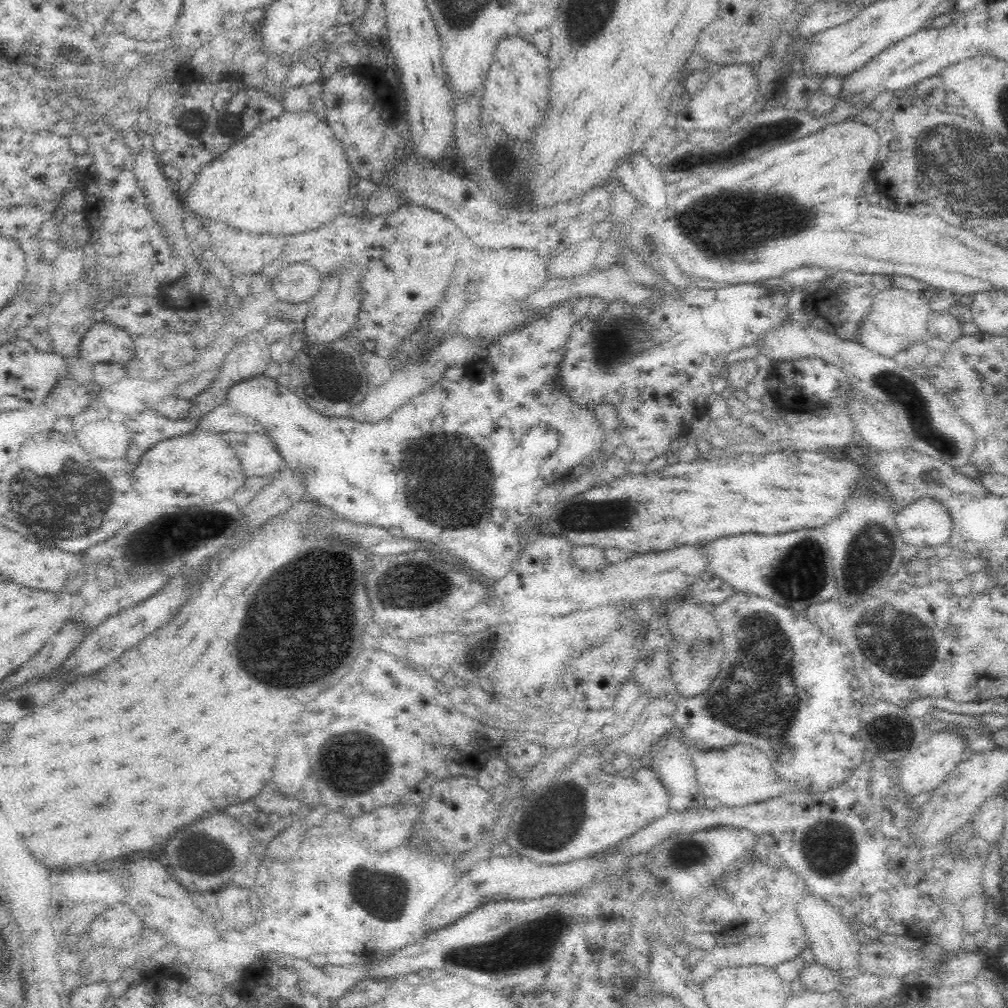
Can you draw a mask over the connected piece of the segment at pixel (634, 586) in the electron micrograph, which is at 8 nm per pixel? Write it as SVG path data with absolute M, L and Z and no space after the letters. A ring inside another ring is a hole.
M531 522L529 537L535 538L534 544L526 550L526 554L520 558L520 562L512 572L508 572L502 580L490 585L486 600L490 605L494 605L494 610L498 610L498 614L506 620L519 619L525 615L558 617L562 620L582 609L601 610L631 603L640 604L650 611L657 611L686 597L690 586L704 574L710 573L708 568L710 557L700 550L702 546L680 546L666 552L614 556L612 563L605 569L587 570L576 565L576 561L572 559L571 546L566 540L549 536L536 537L536 530L537 526Z

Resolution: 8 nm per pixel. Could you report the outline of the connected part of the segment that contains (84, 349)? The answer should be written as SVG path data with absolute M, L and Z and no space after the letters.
M98 317L78 344L80 368L112 362L124 366L132 358L135 349L126 331Z

